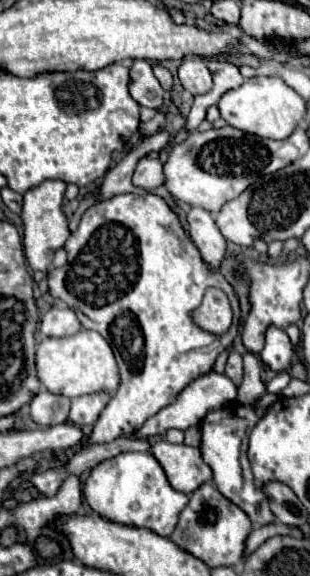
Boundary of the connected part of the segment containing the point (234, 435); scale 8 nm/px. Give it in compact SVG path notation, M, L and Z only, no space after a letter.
M233 402L233 404L227 404L225 408L207 412L205 418L201 420L201 426L199 426L199 430L201 430L199 450L201 450L203 462L209 464L209 468L213 470L213 482L219 488L219 492L223 496L227 496L233 504L243 508L255 524L263 526L263 524L271 524L275 520L275 516L271 516L271 510L269 510L269 504L267 504L267 498L263 496L263 492L255 488L251 470L241 470L241 466L239 466L239 462L243 460L241 446L247 440L245 434L247 434L249 424L253 424L251 420L259 420L257 414L255 414L255 408L253 406L243 406L239 402Z

